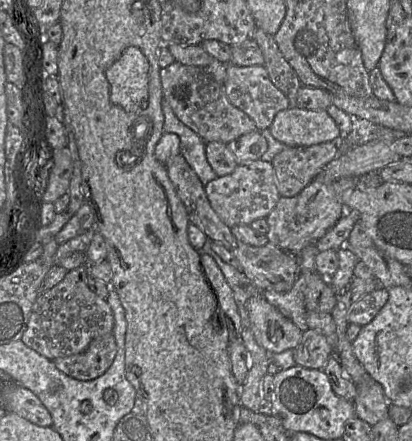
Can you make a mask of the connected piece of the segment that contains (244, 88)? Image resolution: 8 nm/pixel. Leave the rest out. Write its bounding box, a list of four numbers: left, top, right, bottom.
[224,64,291,131]

